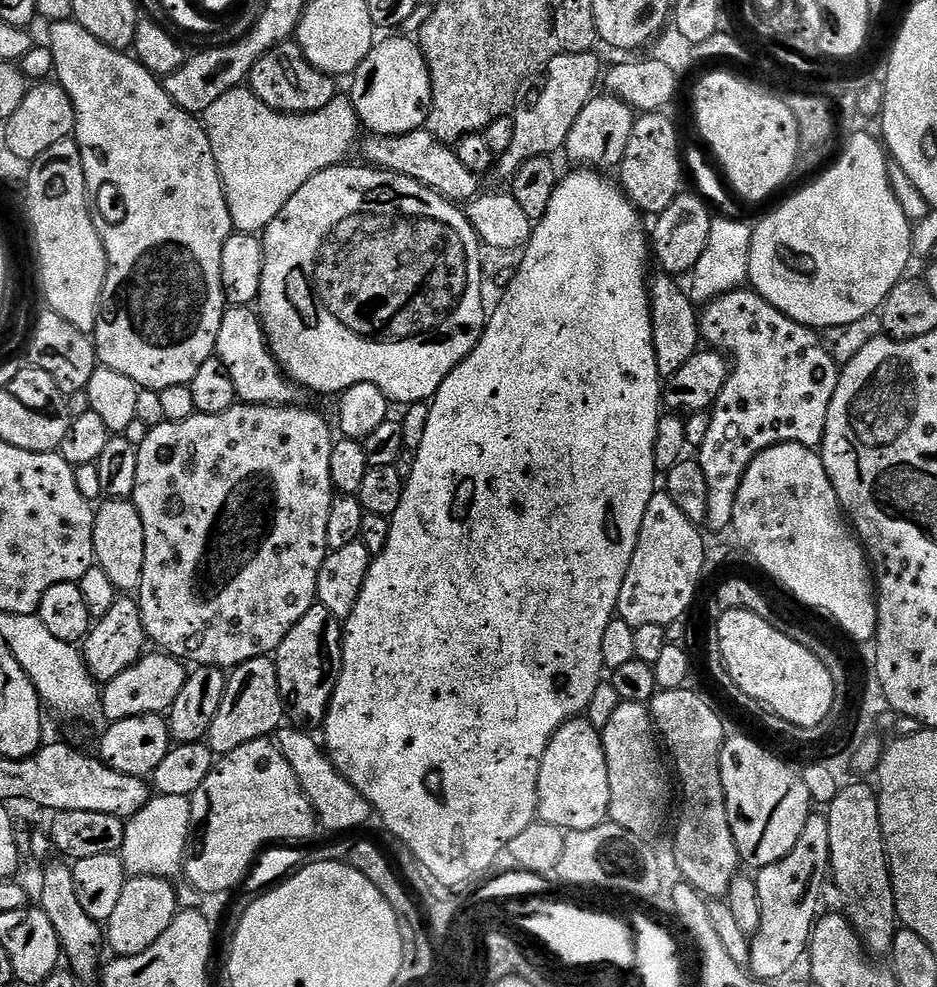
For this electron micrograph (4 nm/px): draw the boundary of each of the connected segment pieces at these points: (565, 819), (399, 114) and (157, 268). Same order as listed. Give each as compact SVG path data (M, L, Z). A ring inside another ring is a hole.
M586 718L567 720L559 730L550 738L550 746L546 746L546 754L542 758L542 770L538 774L538 806L536 807L539 819L545 820L550 826L563 828L565 833L578 830L594 830L594 826L605 823L609 819L610 810L610 774L606 770L606 754L604 753L604 737L601 729L595 728Z
M388 34L385 40L384 37L377 39L350 80L350 99L361 125L377 136L401 136L421 131L430 114L432 83L424 51L415 39L407 40L400 35L404 34Z
M63 20L57 24L52 24L49 27L48 40L46 40L46 46L54 54L54 66L56 71L54 73L55 79L66 90L66 94L70 94L70 102L74 102L74 114L76 115L76 130L74 133L74 139L76 145L80 148L82 154L82 166L84 167L84 177L86 182L90 186L96 186L96 184L113 184L116 187L116 192L120 195L120 200L124 203L124 217L113 226L109 232L106 232L106 247L108 250L108 273L106 274L106 282L104 283L104 289L102 290L102 298L100 299L100 313L98 314L98 322L96 323L96 330L94 333L94 343L96 347L97 361L103 367L110 370L118 370L118 374L126 374L126 378L130 378L134 381L141 390L147 390L149 392L158 392L166 390L170 386L178 386L179 384L191 385L194 374L198 374L198 370L202 370L202 362L213 359L216 351L216 343L218 342L218 326L222 326L222 318L226 311L226 297L224 295L224 283L222 282L222 250L226 246L226 242L234 234L232 226L232 219L230 218L230 206L226 202L226 194L224 193L224 187L222 186L222 178L218 174L218 166L214 162L214 150L210 146L210 138L207 132L204 130L204 125L193 113L187 112L179 108L174 101L170 98L170 94L166 94L163 83L154 75L150 70L146 70L136 59L135 55L129 54L127 51L119 48L111 48L106 46L102 42L98 42L98 38L94 38L94 34L90 34L90 30L86 30L82 25L77 24L75 20Z

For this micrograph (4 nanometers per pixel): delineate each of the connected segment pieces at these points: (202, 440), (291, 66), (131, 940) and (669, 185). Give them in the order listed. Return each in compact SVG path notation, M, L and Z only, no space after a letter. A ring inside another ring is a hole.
M237 402L230 410L222 410L222 414L197 414L182 422L165 420L163 424L148 429L146 442L138 445L138 475L130 497L142 518L146 542L138 603L144 623L144 635L151 643L152 640L156 643L155 647L159 651L192 666L231 670L242 662L250 662L250 658L272 656L286 634L290 634L290 630L302 618L302 614L306 614L306 610L317 603L318 570L322 570L322 562L330 551L328 527L330 506L334 499L330 454L334 443L334 428L318 413L300 407Z
M285 42L274 46L252 67L250 87L259 100L266 102L279 112L289 112L292 116L301 116L322 110L330 106L330 102L338 95L337 81L318 70L302 54L300 45L295 42Z
M132 876L125 879L118 906L106 921L106 944L111 951L113 948L116 956L142 954L142 950L150 950L150 946L166 934L178 911L176 888L172 884L175 883L163 876Z
M659 111L637 115L634 130L630 130L630 142L626 142L626 154L618 165L620 187L644 214L664 212L686 184L686 156L682 148L680 152L680 132L675 122L664 115L668 114Z

